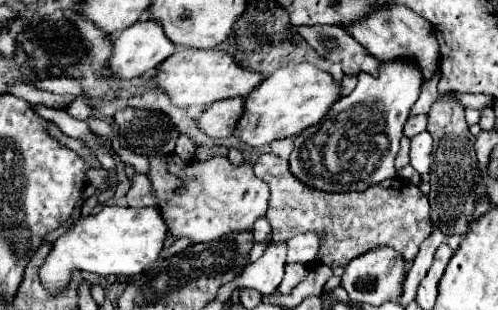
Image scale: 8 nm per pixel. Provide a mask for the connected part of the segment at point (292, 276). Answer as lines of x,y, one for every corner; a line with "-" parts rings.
286,264
286,274
284,274
284,280
278,288
280,294
290,294
290,290
300,284
308,274
308,268
304,264

